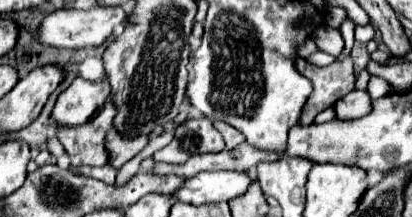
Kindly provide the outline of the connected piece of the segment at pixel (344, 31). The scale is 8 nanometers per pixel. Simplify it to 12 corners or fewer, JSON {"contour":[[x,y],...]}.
{"contour":[[347,17],[340,31],[345,42],[345,50],[337,60],[347,58],[355,42],[354,22]]}

